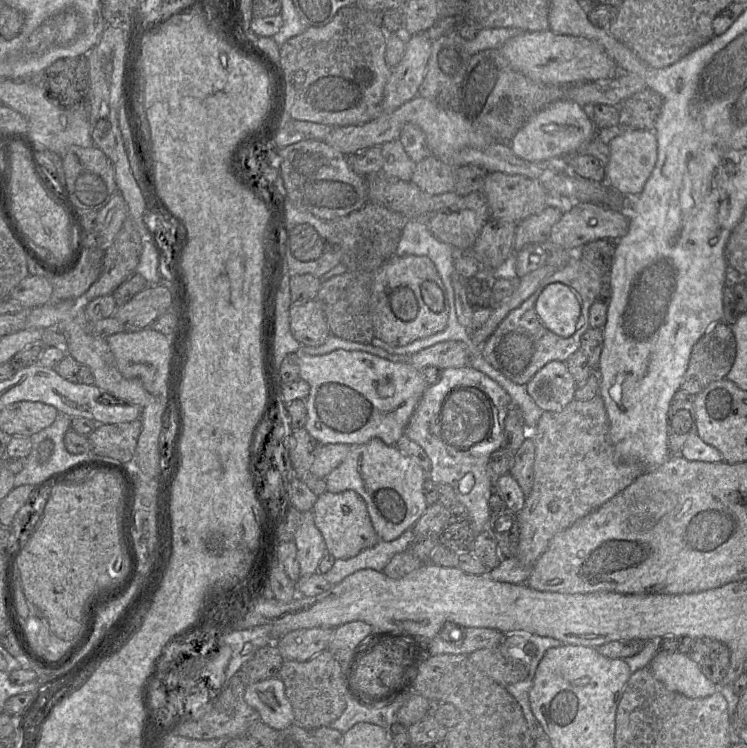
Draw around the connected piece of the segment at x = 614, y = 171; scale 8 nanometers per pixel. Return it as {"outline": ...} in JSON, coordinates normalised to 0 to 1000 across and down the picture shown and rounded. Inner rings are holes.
{"outline":[[[838,174],[815,190],[817,209],[810,222],[810,243],[837,262],[857,259],[880,215],[880,186],[869,174]]]}

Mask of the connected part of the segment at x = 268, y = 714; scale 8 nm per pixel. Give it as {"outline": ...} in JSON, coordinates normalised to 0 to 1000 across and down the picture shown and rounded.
{"outline":[[[360,906],[331,916],[328,937],[347,952],[348,963],[373,977],[394,967],[394,953],[375,906]]]}

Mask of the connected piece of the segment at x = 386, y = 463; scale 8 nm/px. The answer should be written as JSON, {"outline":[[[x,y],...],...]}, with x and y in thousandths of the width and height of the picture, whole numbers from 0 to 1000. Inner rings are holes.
{"outline":[[[507,586],[469,596],[463,612],[435,639],[436,655],[443,659],[475,656],[489,670],[509,723],[529,722],[554,703],[573,676],[566,659],[570,635],[554,615]]]}

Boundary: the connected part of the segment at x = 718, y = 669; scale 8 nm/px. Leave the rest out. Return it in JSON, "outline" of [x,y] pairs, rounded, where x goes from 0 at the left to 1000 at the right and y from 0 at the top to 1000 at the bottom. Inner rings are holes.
{"outline":[[[933,853],[920,876],[946,908],[959,916],[967,913],[977,888],[977,870],[971,861],[952,853]]]}

